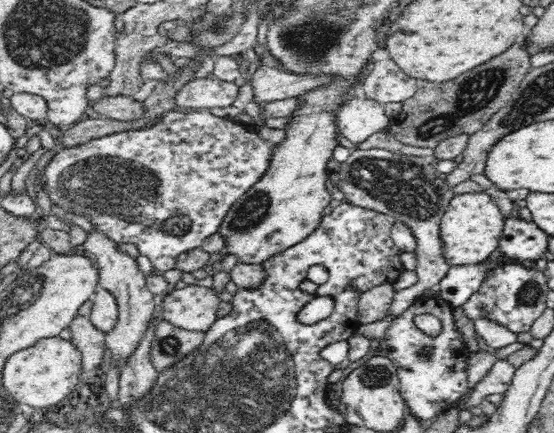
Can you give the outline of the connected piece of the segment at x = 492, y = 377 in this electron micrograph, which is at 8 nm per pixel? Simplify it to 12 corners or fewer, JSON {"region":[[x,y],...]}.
{"region":[[496,360],[475,386],[462,411],[475,409],[484,397],[506,394],[518,368]]}

